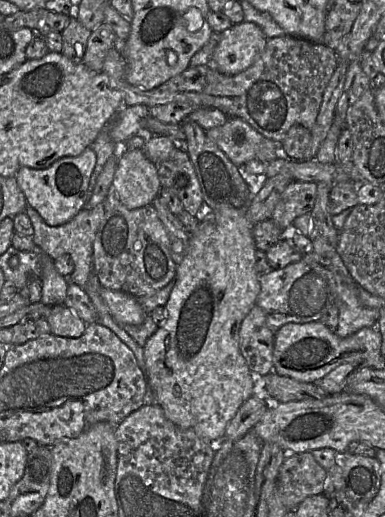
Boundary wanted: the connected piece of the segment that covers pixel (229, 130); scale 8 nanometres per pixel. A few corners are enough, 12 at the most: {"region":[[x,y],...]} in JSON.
{"region":[[241,118],[206,135],[237,167],[282,156]]}

